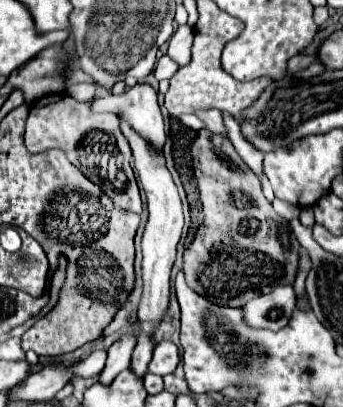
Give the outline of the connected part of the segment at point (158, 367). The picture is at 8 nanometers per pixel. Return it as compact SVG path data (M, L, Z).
M171 341L159 343L153 351L149 373L167 375L167 373L173 373L175 367L177 367L177 347Z

